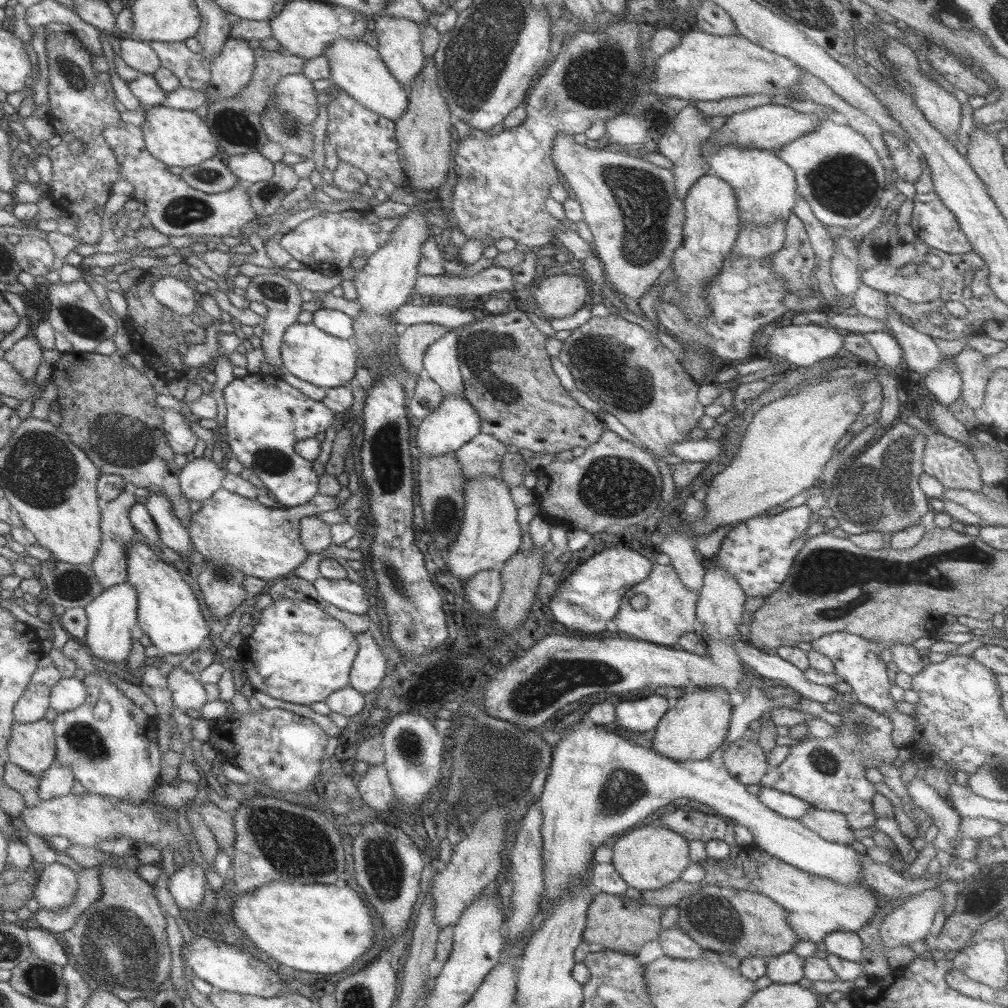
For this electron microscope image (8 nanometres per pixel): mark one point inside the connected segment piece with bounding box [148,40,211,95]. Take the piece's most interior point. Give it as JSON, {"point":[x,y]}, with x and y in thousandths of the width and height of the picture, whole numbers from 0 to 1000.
{"point":[191,71]}

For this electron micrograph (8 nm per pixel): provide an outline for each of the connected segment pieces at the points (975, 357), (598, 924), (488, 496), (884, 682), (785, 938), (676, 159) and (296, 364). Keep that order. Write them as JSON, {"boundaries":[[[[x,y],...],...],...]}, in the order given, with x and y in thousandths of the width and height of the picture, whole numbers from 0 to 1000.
{"boundaries":[[[[960,344],[945,355],[947,367],[954,375],[952,394],[962,407],[972,405],[977,394],[977,385],[983,373],[982,367],[975,361],[977,355],[973,349]]],[[[590,885],[583,900],[581,921],[578,933],[585,937],[595,937],[600,942],[609,942],[621,946],[630,946],[641,935],[651,932],[656,923],[656,908],[659,900],[639,897],[619,887],[605,888]]],[[[488,472],[462,474],[460,480],[460,512],[454,534],[443,545],[440,552],[442,567],[458,578],[470,569],[497,563],[512,551],[518,539],[518,526],[514,520],[514,504],[508,496],[506,482]]],[[[827,627],[815,631],[808,635],[805,640],[806,645],[813,647],[815,651],[819,651],[827,659],[827,669],[831,673],[835,673],[839,679],[843,679],[845,688],[848,692],[852,693],[850,697],[859,700],[870,708],[879,709],[879,712],[885,716],[887,740],[896,742],[905,736],[909,715],[905,709],[901,710],[892,706],[890,696],[883,689],[884,675],[879,669],[879,658],[873,652],[875,645],[877,645],[876,641],[841,627]]],[[[700,878],[670,898],[673,901],[670,919],[705,944],[728,946],[734,952],[744,948],[763,950],[783,944],[794,934],[780,915],[780,903],[750,885]]],[[[688,102],[681,105],[663,123],[663,129],[659,131],[659,135],[655,137],[650,148],[653,153],[668,161],[664,169],[669,173],[669,187],[671,187],[671,194],[675,196],[675,199],[679,199],[683,188],[695,175],[702,173],[702,168],[704,168],[701,159],[695,155],[695,145],[708,131],[708,128],[699,123],[700,116],[704,115],[694,113]]],[[[289,321],[280,336],[279,359],[284,370],[317,385],[333,385],[347,380],[355,363],[354,344],[349,336],[327,333],[312,321]]]]}

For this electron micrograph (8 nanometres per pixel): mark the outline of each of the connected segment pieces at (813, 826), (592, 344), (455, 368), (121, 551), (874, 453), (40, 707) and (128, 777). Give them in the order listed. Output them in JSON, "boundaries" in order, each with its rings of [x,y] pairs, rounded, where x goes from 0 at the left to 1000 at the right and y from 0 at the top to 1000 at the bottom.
{"boundaries":[[[[806,801],[802,808],[794,811],[791,814],[811,826],[816,833],[826,834],[828,837],[844,838],[849,832],[847,823],[843,821],[839,810],[832,806]]],[[[606,312],[601,315],[586,313],[581,320],[566,328],[566,332],[559,337],[558,346],[553,355],[557,361],[565,365],[571,383],[595,401],[598,408],[611,413],[629,431],[631,435],[629,438],[635,443],[642,444],[653,456],[658,477],[656,495],[657,500],[662,502],[674,491],[674,485],[667,476],[665,460],[656,458],[655,454],[657,456],[657,453],[665,450],[667,439],[683,437],[684,430],[699,413],[699,402],[694,400],[690,393],[693,381],[688,379],[688,374],[679,367],[671,353],[659,343],[650,330],[645,330],[637,323],[624,319],[616,313],[610,315]]],[[[443,327],[425,344],[420,354],[420,373],[437,383],[440,393],[458,393],[459,375],[454,360],[453,327]]],[[[132,485],[121,487],[117,493],[113,493],[108,500],[105,500],[105,504],[100,506],[100,540],[93,557],[90,559],[90,563],[95,576],[102,585],[111,584],[117,579],[126,577],[124,542],[126,542],[127,537],[139,535],[128,514],[129,504],[136,499],[135,493]]],[[[894,419],[883,425],[865,442],[849,449],[831,467],[820,500],[839,530],[875,528],[884,530],[903,522],[914,520],[913,515],[921,506],[921,492],[913,485],[915,451],[919,433],[909,425]]],[[[49,648],[38,655],[38,661],[30,673],[26,686],[13,703],[13,716],[28,718],[44,713],[49,700],[52,683],[63,671],[58,667]]],[[[87,669],[82,674],[83,682],[87,683],[87,690],[84,696],[77,700],[74,704],[68,706],[58,707],[55,714],[52,716],[54,724],[54,732],[56,734],[56,760],[65,760],[71,764],[75,776],[79,776],[87,788],[97,788],[105,790],[105,792],[114,792],[117,794],[127,794],[127,796],[139,796],[139,794],[145,794],[147,790],[152,788],[153,781],[159,778],[159,758],[160,747],[156,737],[156,725],[157,720],[155,712],[147,710],[136,699],[133,699],[123,688],[120,688],[101,669]]]]}

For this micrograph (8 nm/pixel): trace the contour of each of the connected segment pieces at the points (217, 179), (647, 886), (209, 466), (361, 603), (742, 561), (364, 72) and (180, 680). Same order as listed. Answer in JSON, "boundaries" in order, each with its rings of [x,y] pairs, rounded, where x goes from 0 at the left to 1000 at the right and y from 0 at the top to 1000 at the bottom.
{"boundaries":[[[[219,155],[204,159],[195,165],[187,165],[178,174],[179,179],[194,188],[203,191],[217,191],[238,182],[236,175],[232,175]]],[[[654,814],[637,816],[605,836],[609,863],[623,879],[642,884],[654,882],[675,871],[679,862],[687,855],[681,834],[673,825],[667,825]]],[[[194,453],[188,458],[186,458],[183,463],[179,465],[178,481],[181,490],[185,495],[196,496],[198,498],[208,494],[220,480],[220,476],[224,470],[224,466],[221,462],[217,462],[212,459],[210,455],[204,455],[202,453]]],[[[319,572],[312,577],[311,583],[316,594],[341,607],[357,611],[370,601],[370,594],[365,585],[346,574],[326,575]]],[[[800,500],[761,511],[756,510],[728,522],[720,529],[714,548],[701,556],[708,558],[731,576],[740,593],[759,594],[768,588],[784,570],[792,548],[800,541],[800,527],[806,506]]],[[[333,39],[321,49],[320,55],[325,60],[326,78],[364,109],[391,121],[404,109],[405,91],[383,68],[369,41]]],[[[180,660],[164,663],[166,683],[170,688],[172,700],[182,707],[188,704],[198,705],[205,696],[205,689],[194,669],[187,668]]]]}

